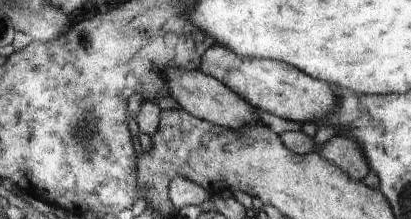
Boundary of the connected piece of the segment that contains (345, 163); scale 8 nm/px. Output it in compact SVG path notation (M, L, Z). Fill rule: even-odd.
M340 135L332 136L320 145L318 152L326 161L345 171L354 181L362 182L370 171L367 158L358 143L354 143L354 139L346 139Z

